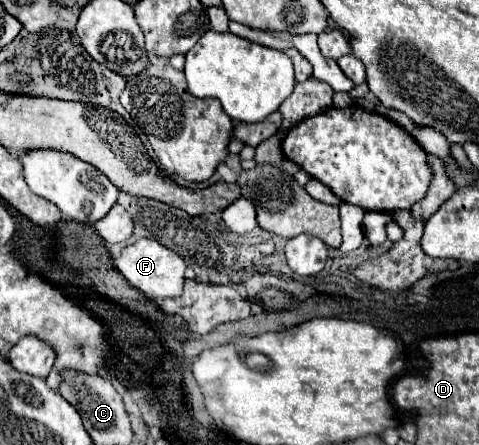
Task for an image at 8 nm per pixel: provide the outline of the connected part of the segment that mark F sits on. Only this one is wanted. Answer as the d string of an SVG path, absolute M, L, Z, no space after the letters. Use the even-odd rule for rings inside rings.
M139 239L133 245L127 245L121 255L115 259L115 265L119 269L119 273L139 291L143 291L149 299L159 301L165 297L179 297L183 291L183 273L185 273L185 261L173 253L167 247L161 247L161 243L153 241L153 239Z

